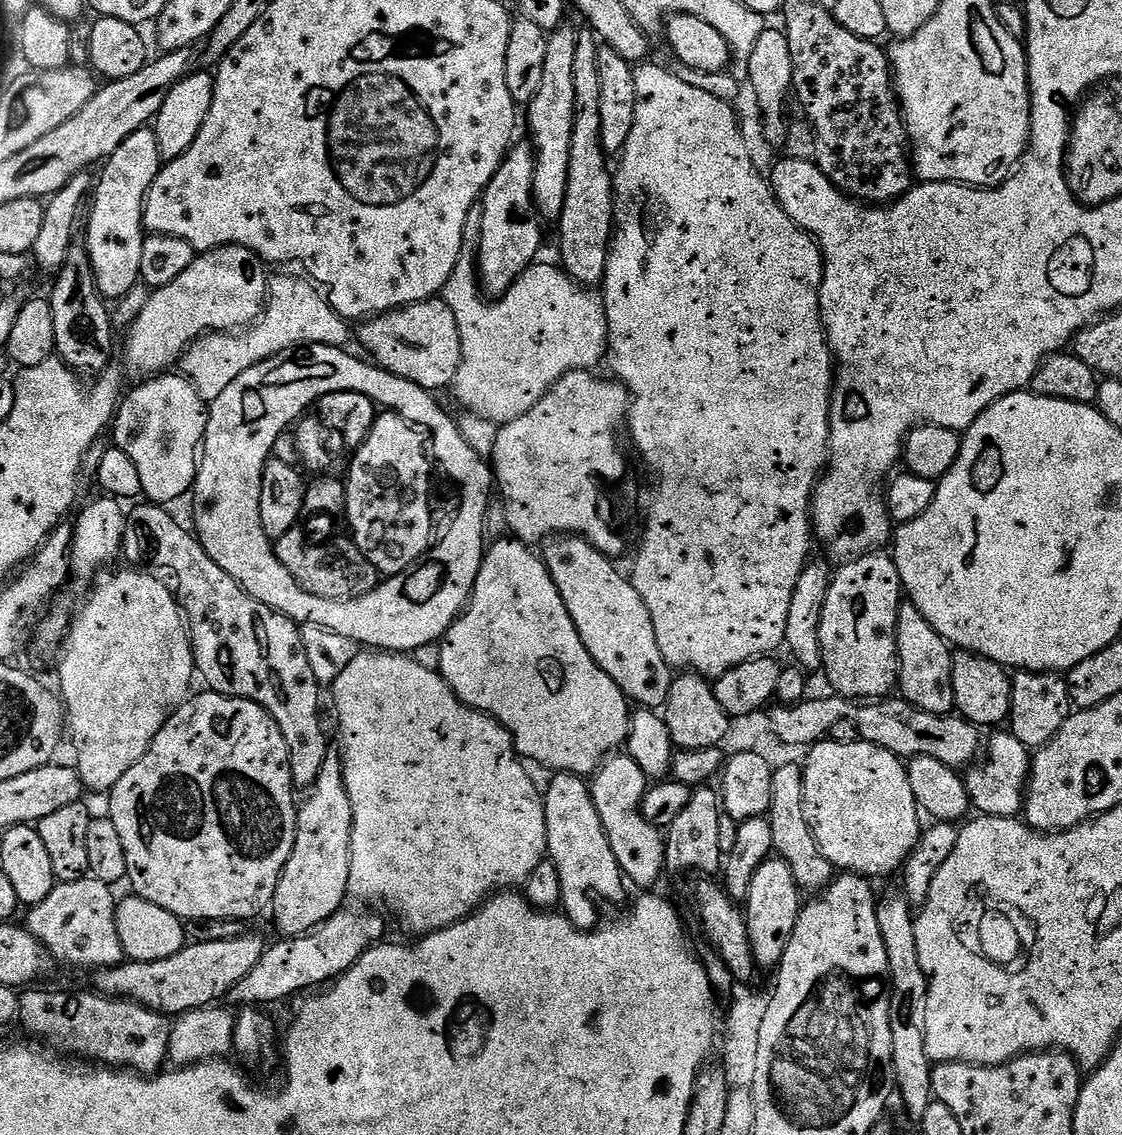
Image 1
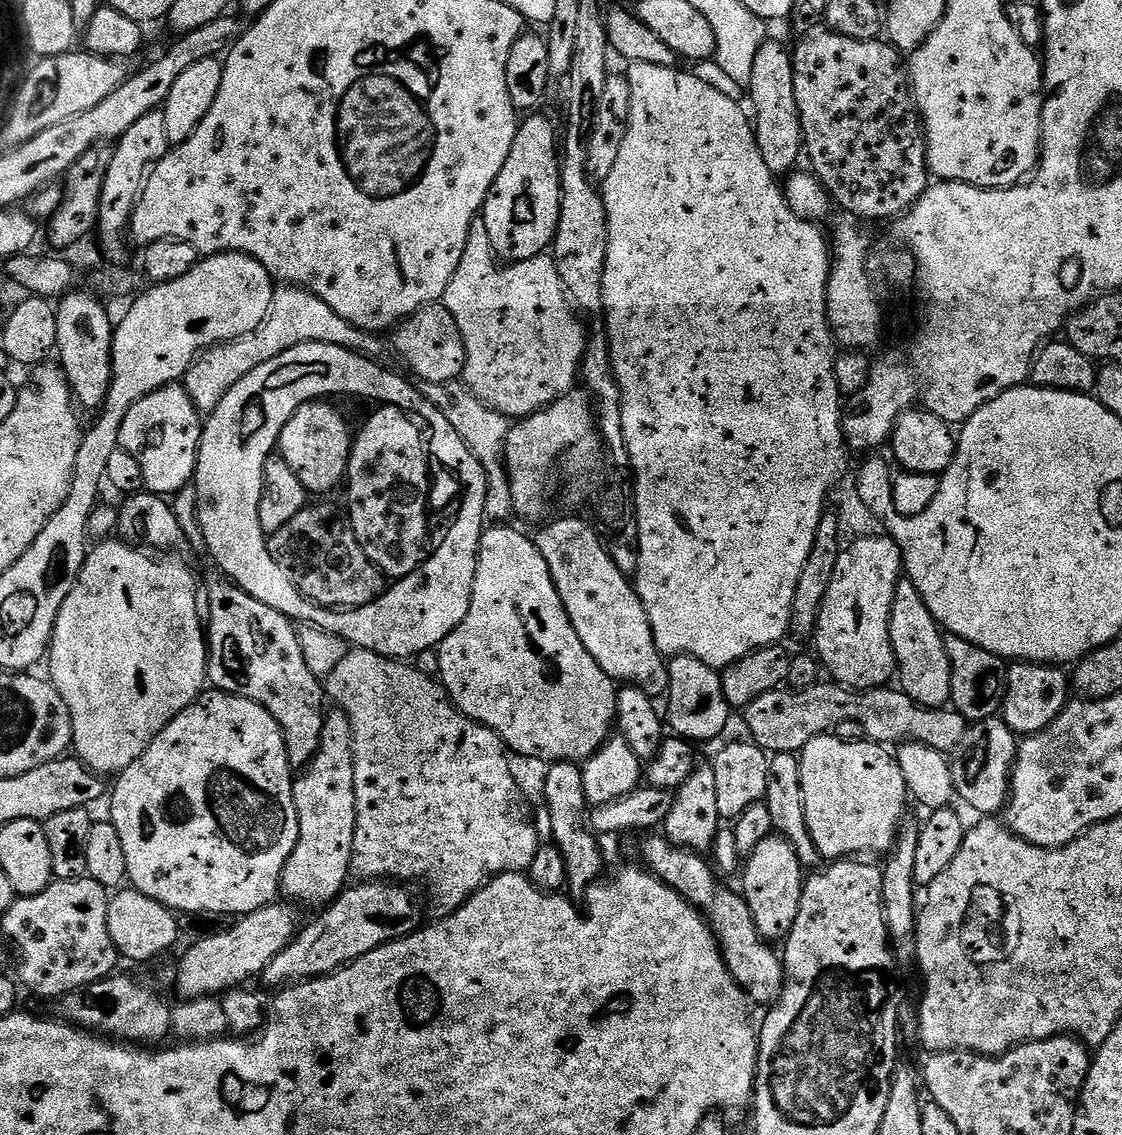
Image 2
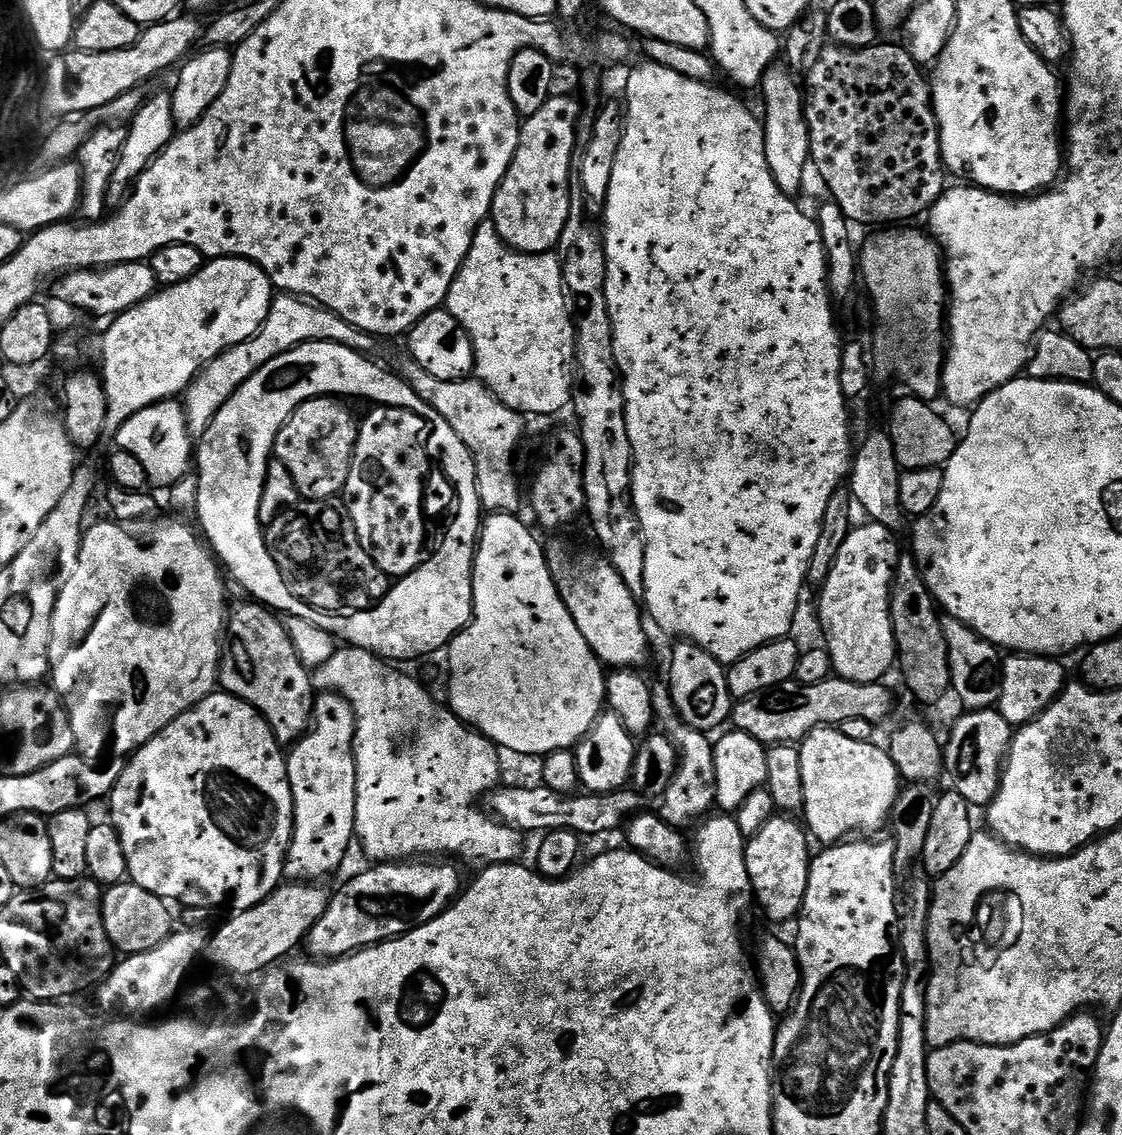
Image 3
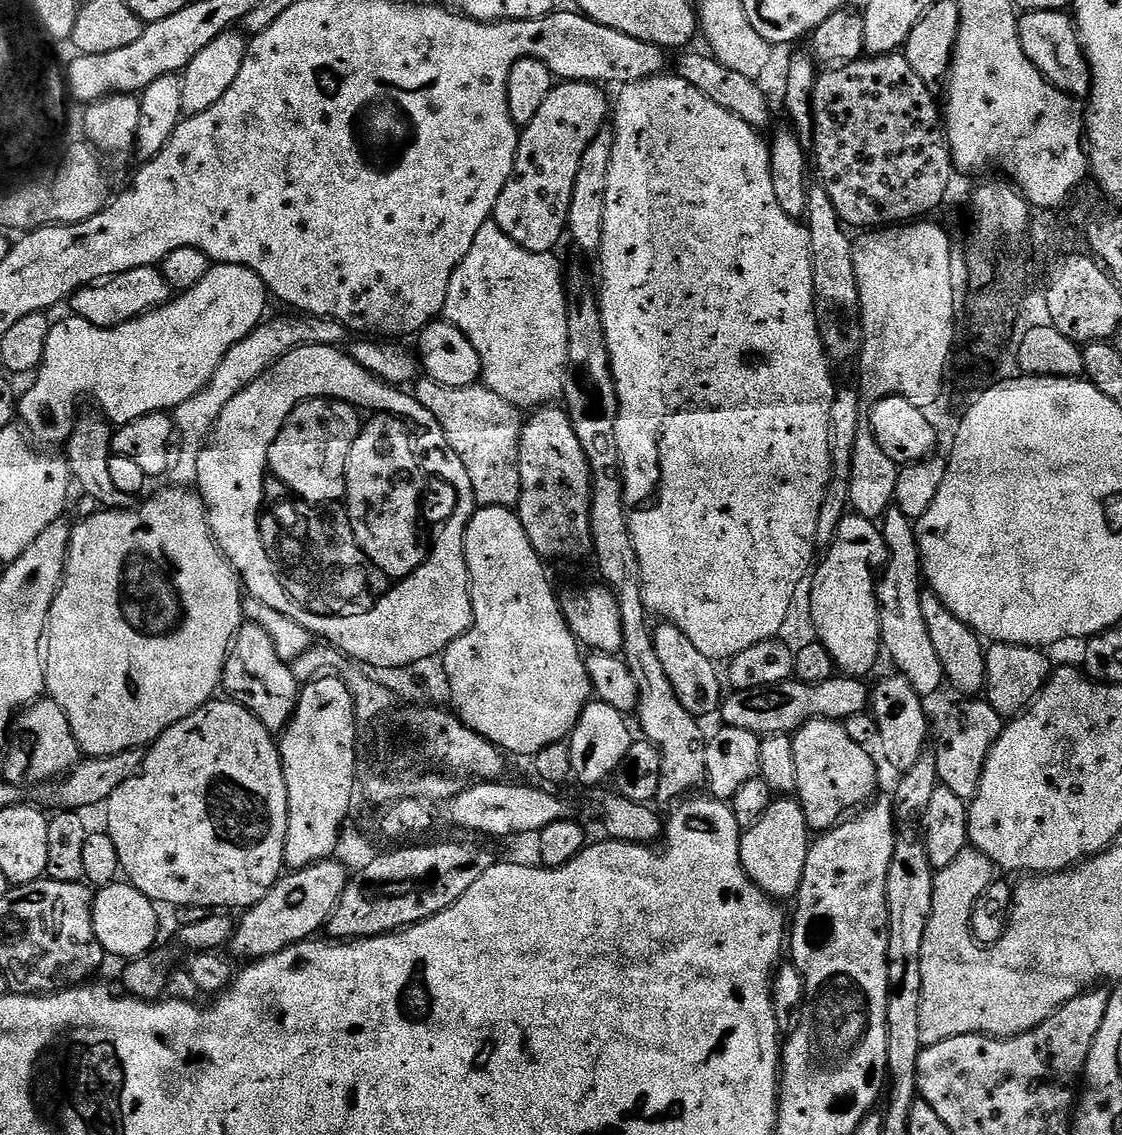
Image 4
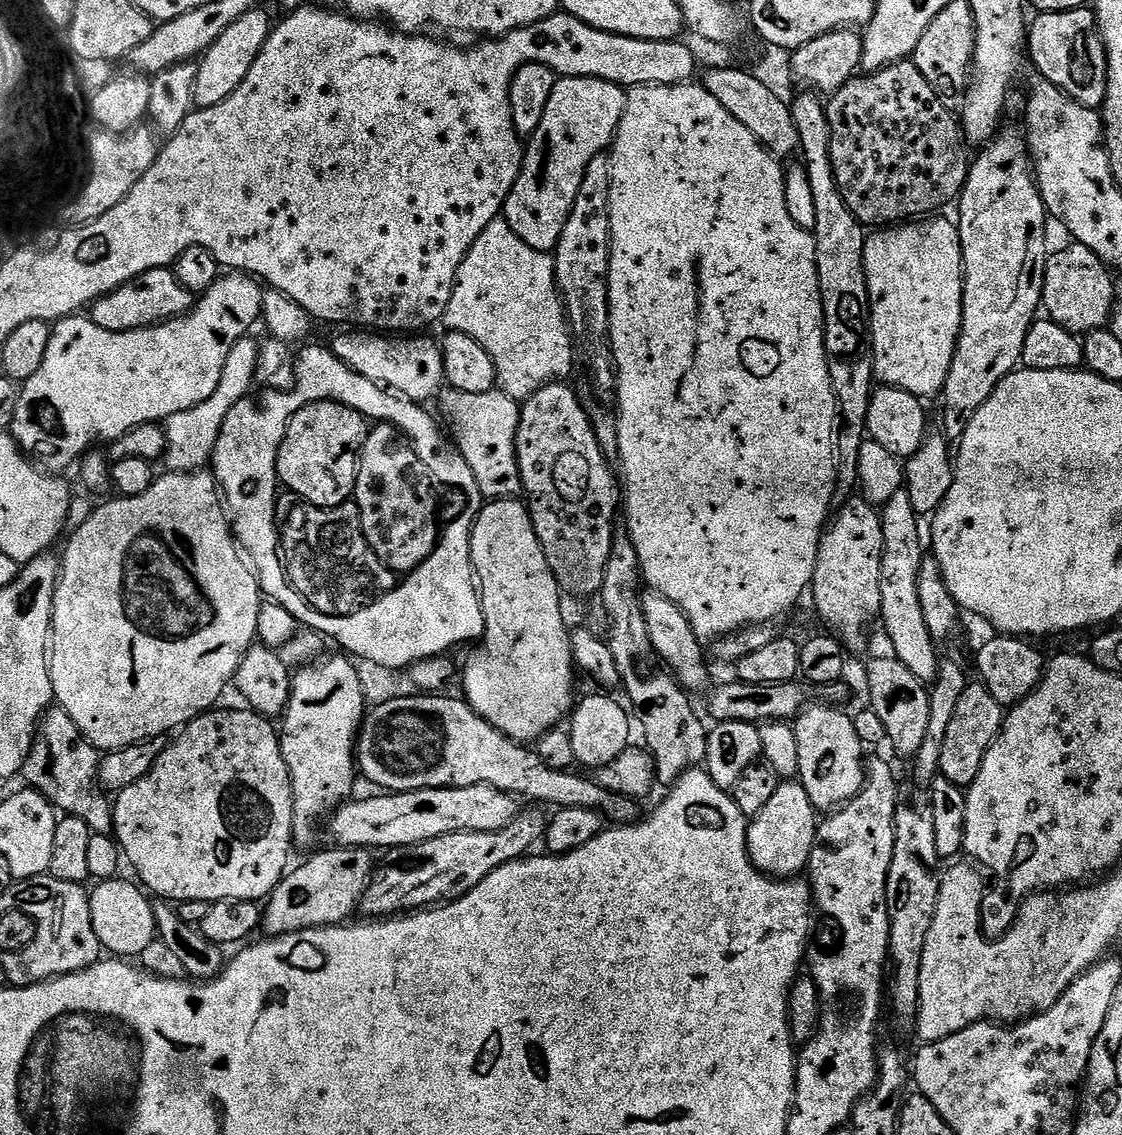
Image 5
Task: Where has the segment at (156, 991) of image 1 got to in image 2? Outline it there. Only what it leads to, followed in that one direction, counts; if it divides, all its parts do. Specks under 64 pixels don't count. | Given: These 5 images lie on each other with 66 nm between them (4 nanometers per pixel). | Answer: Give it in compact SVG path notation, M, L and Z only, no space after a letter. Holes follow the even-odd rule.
M280 902L267 904L265 908L259 908L248 915L239 917L232 928L217 931L217 936L204 936L197 944L192 944L184 952L180 965L176 968L176 992L180 995L181 1001L202 1000L205 998L216 998L221 994L230 991L232 988L239 988L247 985L251 976L259 977L282 954L282 950L294 939L298 931L296 916L291 912L291 907Z

